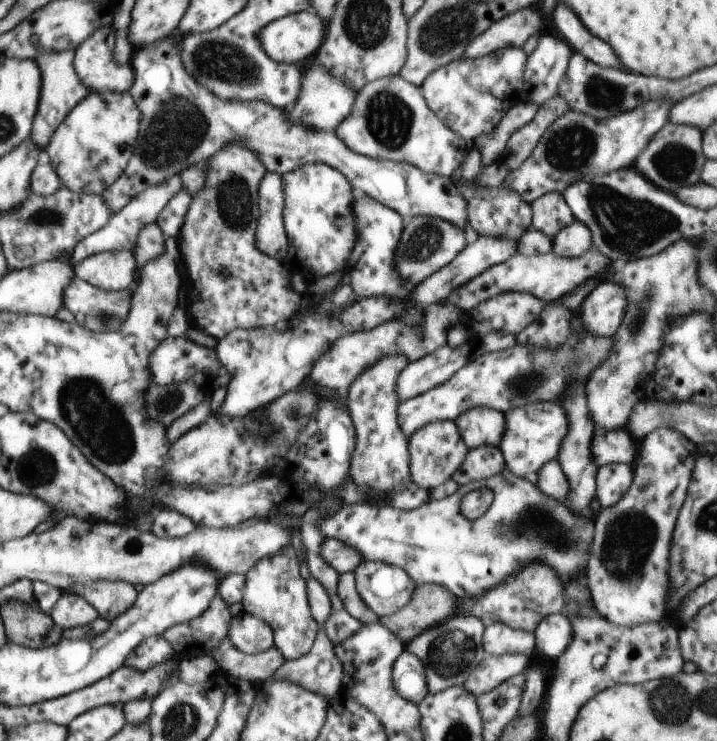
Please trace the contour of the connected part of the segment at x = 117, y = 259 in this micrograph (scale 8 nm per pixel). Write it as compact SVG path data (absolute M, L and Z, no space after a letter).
M134 251L99 253L74 264L76 276L106 291L130 290L138 280Z

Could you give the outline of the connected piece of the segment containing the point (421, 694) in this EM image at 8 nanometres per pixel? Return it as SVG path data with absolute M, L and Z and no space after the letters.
M409 651L400 654L392 669L393 686L407 701L419 704L429 694L425 666Z

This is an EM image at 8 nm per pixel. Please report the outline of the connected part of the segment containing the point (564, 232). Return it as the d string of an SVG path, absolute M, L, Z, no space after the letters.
M575 221L561 229L551 239L551 252L564 259L581 256L592 247L589 229L579 221Z

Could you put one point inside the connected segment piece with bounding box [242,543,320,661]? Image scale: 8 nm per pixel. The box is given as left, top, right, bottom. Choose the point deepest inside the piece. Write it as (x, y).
(276, 590)

